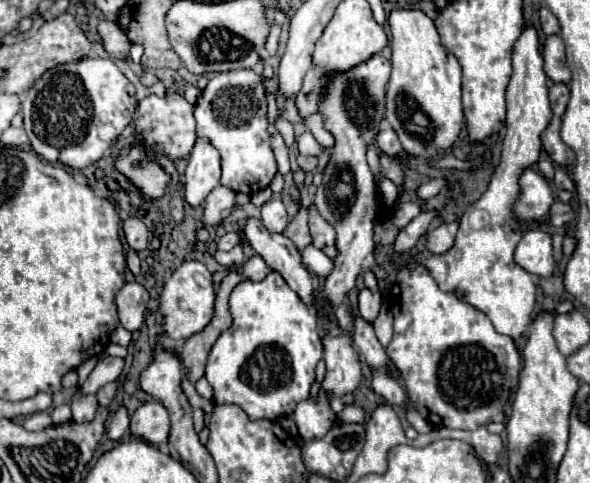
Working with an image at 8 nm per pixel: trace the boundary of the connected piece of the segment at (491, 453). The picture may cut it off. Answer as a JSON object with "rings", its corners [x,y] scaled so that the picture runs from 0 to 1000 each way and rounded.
{"rings":[[[812,882],[812,886],[802,890],[802,894],[751,886],[751,890],[747,890],[747,907],[768,907],[768,911],[792,915],[792,919],[802,928],[802,936],[808,940],[808,948],[812,948],[819,961],[825,961],[825,965],[836,965],[836,961],[842,957],[842,948],[846,948],[846,936],[853,932],[849,903],[825,894],[822,882]]]}

